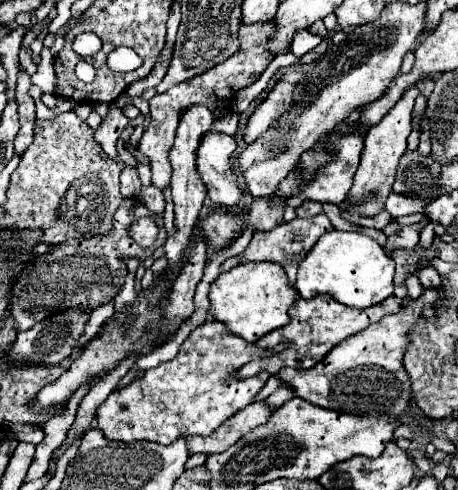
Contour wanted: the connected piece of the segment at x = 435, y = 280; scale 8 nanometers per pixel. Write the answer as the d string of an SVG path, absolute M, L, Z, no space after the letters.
M423 268L423 270L419 272L419 282L421 282L421 286L423 286L425 290L429 290L429 288L439 288L441 278L439 278L439 274L437 274L435 268Z

